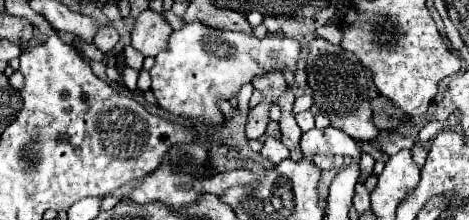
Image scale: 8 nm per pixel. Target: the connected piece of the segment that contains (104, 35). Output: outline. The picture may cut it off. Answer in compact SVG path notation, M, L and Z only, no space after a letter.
M101 26L101 28L97 30L95 38L93 38L93 44L95 44L103 54L107 54L107 52L113 50L113 46L117 44L117 40L119 40L119 34L117 34L117 30L115 30L113 26Z

